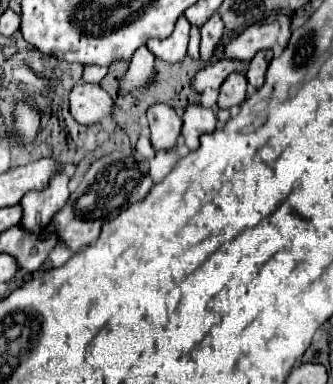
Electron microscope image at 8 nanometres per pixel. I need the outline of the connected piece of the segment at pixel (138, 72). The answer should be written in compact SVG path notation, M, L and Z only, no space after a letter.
M140 46L136 54L130 60L130 66L126 74L120 80L120 92L122 94L132 94L142 88L150 88L156 78L156 68L154 68L154 56L146 46Z

